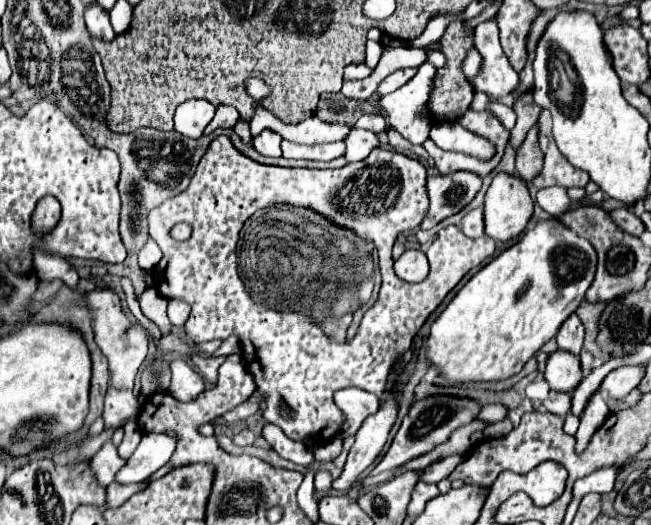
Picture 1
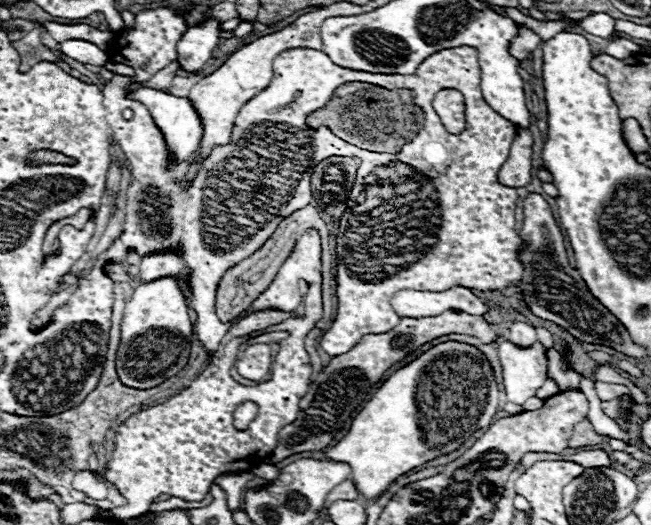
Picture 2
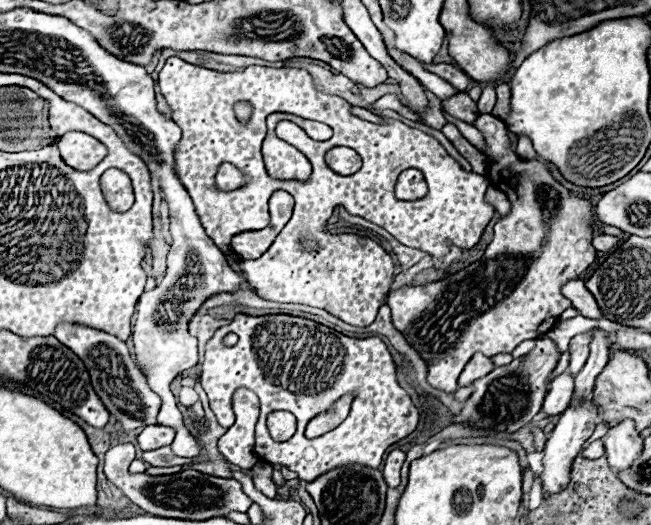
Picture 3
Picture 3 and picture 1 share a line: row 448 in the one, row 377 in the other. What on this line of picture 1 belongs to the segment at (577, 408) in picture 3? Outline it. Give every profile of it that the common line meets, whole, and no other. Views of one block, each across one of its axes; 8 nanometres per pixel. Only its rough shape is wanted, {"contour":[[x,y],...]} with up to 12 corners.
{"contour":[[550,352],[544,378],[572,392],[582,380],[578,356]]}

